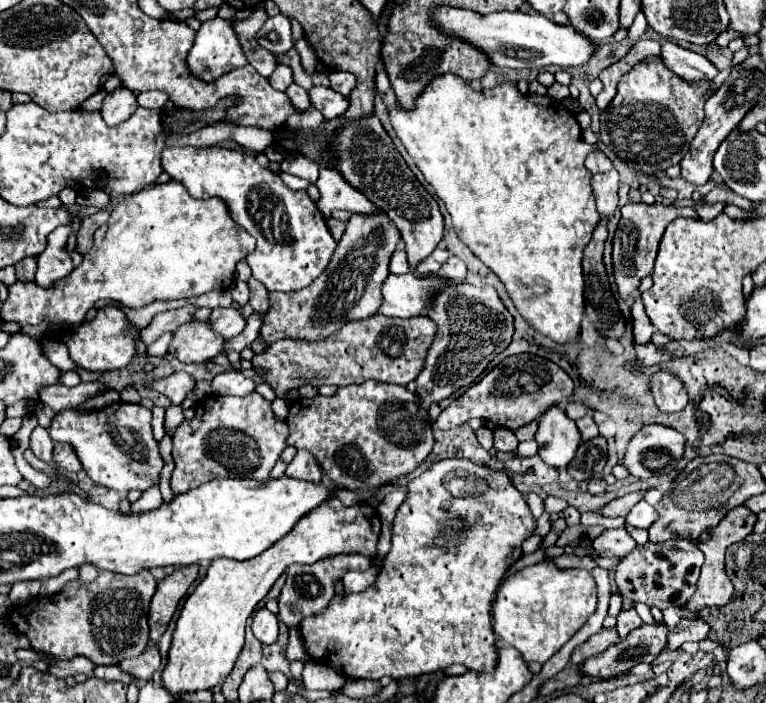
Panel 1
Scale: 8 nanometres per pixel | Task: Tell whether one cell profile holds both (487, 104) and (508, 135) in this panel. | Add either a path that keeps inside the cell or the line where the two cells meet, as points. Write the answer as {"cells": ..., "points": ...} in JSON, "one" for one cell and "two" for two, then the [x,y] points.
{"cells":"one","points":[[495,122]]}

